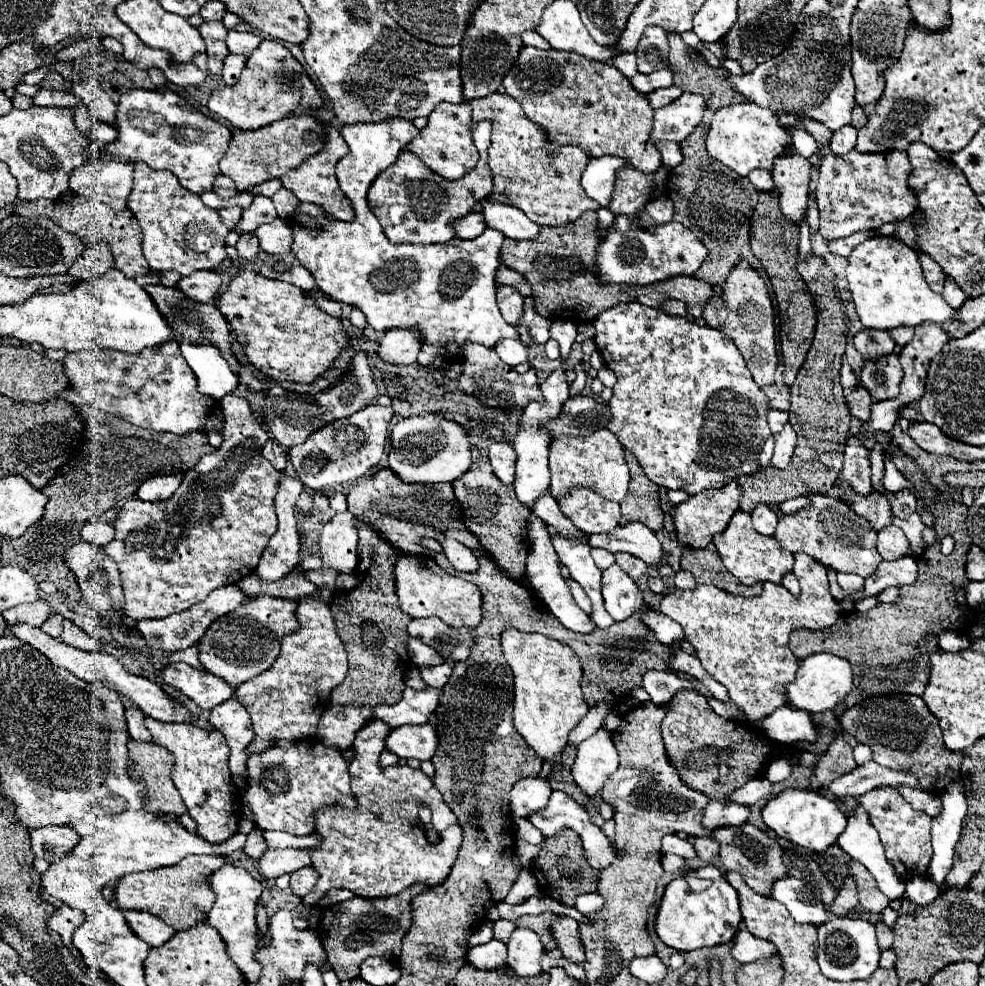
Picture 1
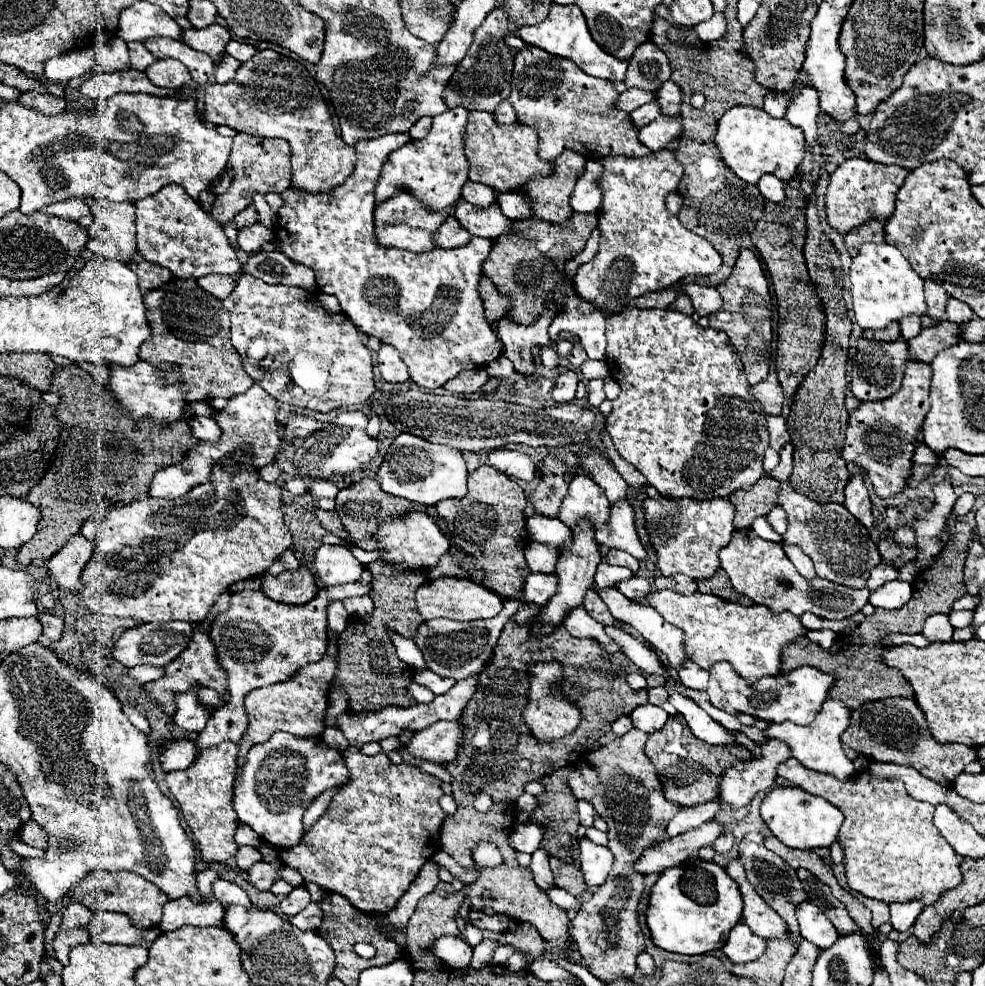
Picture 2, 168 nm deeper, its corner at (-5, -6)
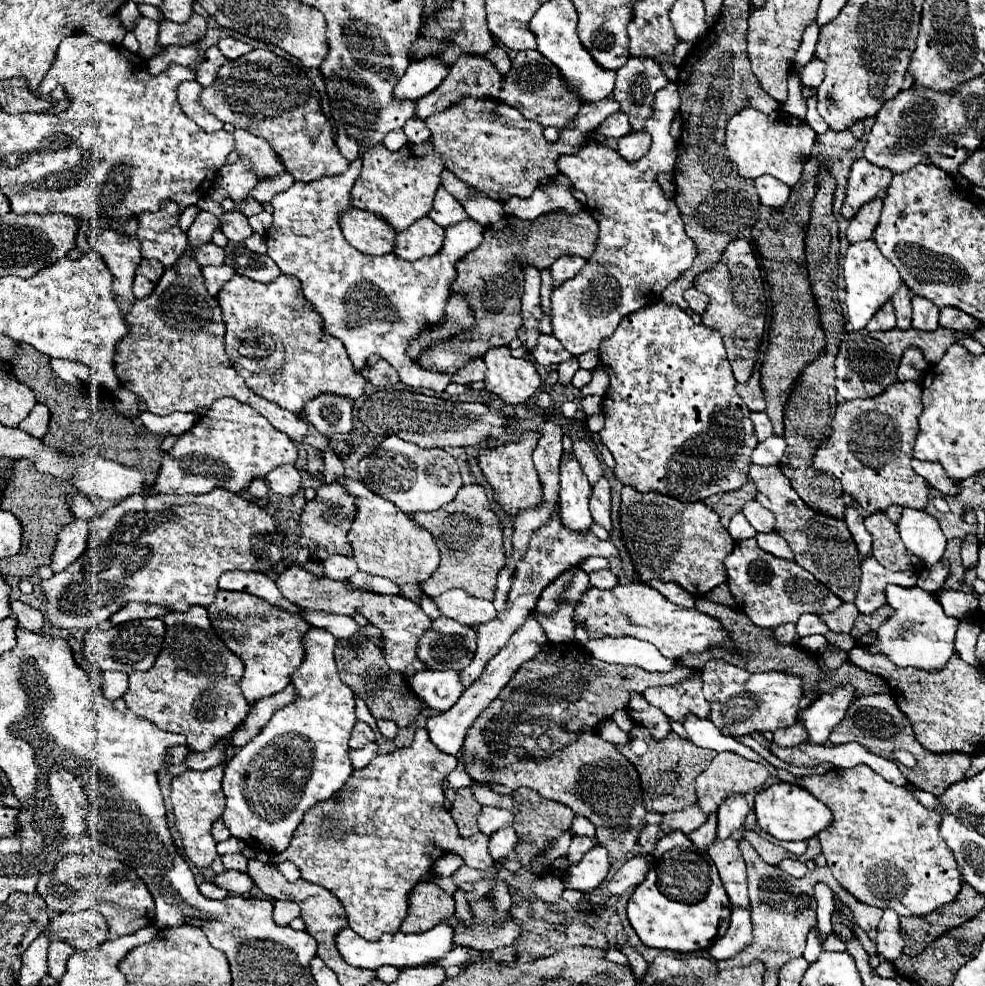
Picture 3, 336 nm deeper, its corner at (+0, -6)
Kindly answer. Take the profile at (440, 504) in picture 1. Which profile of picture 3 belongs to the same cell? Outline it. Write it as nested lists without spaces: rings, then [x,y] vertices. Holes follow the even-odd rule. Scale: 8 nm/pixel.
[[[338,482],[320,484],[316,488],[316,498],[306,502],[300,514],[300,530],[302,530],[300,546],[308,548],[312,558],[318,562],[324,562],[334,554],[350,556],[350,544],[346,540],[346,534],[350,530],[352,520],[354,520],[354,498],[350,498],[350,494],[346,494],[346,490]]]

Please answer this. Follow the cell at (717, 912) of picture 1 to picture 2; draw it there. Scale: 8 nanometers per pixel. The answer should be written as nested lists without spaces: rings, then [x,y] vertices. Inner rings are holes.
[[[695,860],[689,866],[667,868],[649,896],[647,926],[655,946],[675,954],[707,954],[725,946],[729,932],[741,922],[743,898],[737,884],[715,862]]]

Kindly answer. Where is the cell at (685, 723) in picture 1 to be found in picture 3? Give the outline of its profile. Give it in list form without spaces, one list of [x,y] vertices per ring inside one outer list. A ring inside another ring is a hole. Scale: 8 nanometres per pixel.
[[[634,726],[628,732],[628,736],[630,736],[630,742],[620,744],[618,752],[622,756],[626,756],[638,770],[644,808],[648,812],[668,814],[668,812],[678,812],[678,810],[684,810],[684,808],[696,804],[694,802],[694,782],[696,782],[698,774],[702,774],[706,770],[702,766],[706,766],[716,756],[716,752],[698,748],[696,744],[680,738],[674,732],[668,734],[666,742],[650,742],[650,738],[646,738],[646,730],[642,730],[642,726]]]

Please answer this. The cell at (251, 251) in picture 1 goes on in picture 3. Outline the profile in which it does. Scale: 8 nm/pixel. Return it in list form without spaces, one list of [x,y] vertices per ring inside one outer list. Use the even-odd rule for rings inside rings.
[[[238,210],[224,212],[224,216],[220,220],[220,230],[232,242],[242,242],[242,240],[246,240],[252,234],[248,218],[242,212],[238,212]]]

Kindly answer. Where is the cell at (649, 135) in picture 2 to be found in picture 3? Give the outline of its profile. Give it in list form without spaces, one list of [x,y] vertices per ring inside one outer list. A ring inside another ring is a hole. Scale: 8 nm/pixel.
[[[642,130],[642,134],[626,134],[618,140],[616,152],[626,160],[626,162],[636,162],[640,160],[646,152],[650,150],[650,134]]]

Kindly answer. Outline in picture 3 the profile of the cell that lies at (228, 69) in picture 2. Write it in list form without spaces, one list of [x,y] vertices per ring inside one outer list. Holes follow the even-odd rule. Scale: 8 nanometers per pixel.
[[[210,46],[204,52],[204,56],[196,68],[196,82],[200,82],[204,88],[208,88],[214,82],[218,68],[226,62],[228,62],[228,58],[222,58],[222,52],[216,46]]]

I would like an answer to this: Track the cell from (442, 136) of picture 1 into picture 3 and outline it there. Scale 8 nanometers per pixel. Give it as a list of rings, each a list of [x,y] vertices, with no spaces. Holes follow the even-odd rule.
[[[430,142],[406,144],[398,152],[390,152],[384,144],[378,144],[362,156],[362,172],[350,190],[350,204],[390,222],[394,232],[402,232],[430,212],[430,202],[434,202],[434,190],[440,186],[442,170],[442,158],[434,154]]]

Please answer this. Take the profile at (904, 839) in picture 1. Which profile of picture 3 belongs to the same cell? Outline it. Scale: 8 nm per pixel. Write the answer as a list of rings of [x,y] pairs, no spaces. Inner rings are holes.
[[[858,764],[854,768],[832,768],[824,776],[806,778],[794,778],[790,772],[778,770],[778,778],[784,782],[792,780],[794,784],[802,784],[802,788],[812,792],[832,810],[832,822],[818,834],[818,840],[834,878],[854,898],[868,906],[892,908],[898,916],[926,916],[956,900],[962,888],[962,876],[948,844],[940,836],[942,818],[936,810],[930,810],[914,800],[904,786],[886,782],[866,764]]]

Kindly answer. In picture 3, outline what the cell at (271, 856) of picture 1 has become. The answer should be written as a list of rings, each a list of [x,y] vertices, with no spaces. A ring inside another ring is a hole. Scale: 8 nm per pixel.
[[[224,870],[224,872],[216,874],[212,878],[212,882],[216,886],[220,886],[222,890],[226,890],[228,894],[240,894],[240,896],[250,894],[250,888],[254,886],[254,882],[250,882],[250,876],[248,874],[234,872],[234,870]]]

